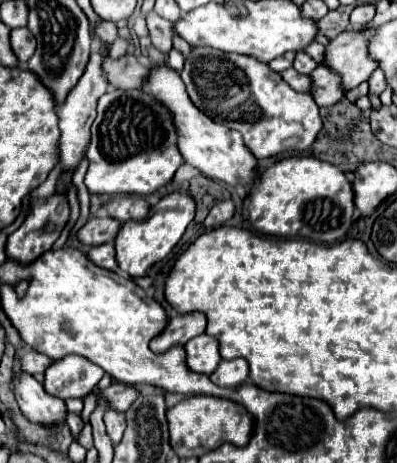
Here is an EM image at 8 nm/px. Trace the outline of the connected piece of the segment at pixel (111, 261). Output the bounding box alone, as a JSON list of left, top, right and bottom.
[89,244,117,270]

